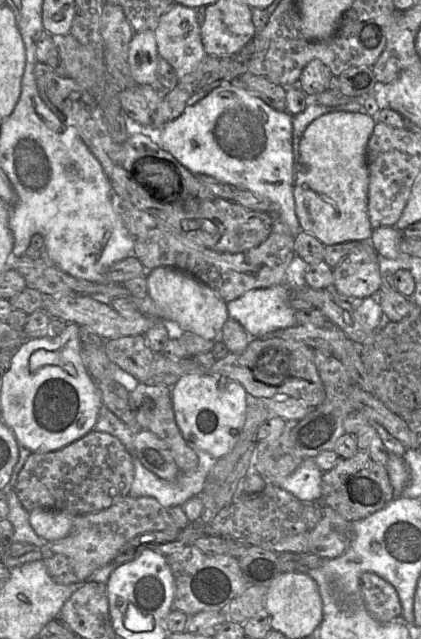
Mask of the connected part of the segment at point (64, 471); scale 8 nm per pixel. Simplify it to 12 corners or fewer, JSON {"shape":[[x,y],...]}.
{"shape":[[96,430],[29,455],[22,506],[85,515],[128,496],[134,457]]}

